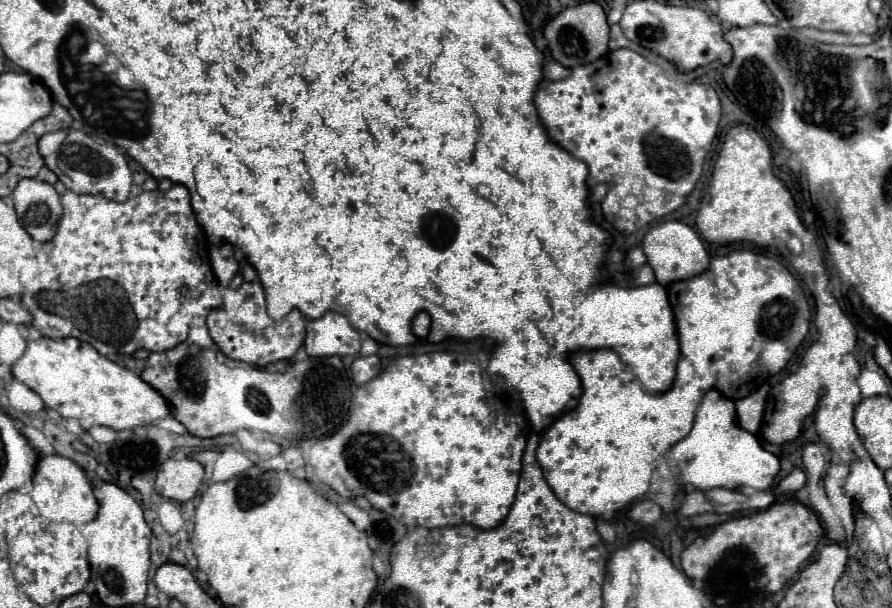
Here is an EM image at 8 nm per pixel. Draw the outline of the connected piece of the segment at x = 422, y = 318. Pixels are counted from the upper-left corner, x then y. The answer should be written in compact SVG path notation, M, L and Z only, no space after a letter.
M420 312L416 318L414 318L414 324L412 324L412 332L424 340L428 336L428 328L430 328L430 316L426 312Z

